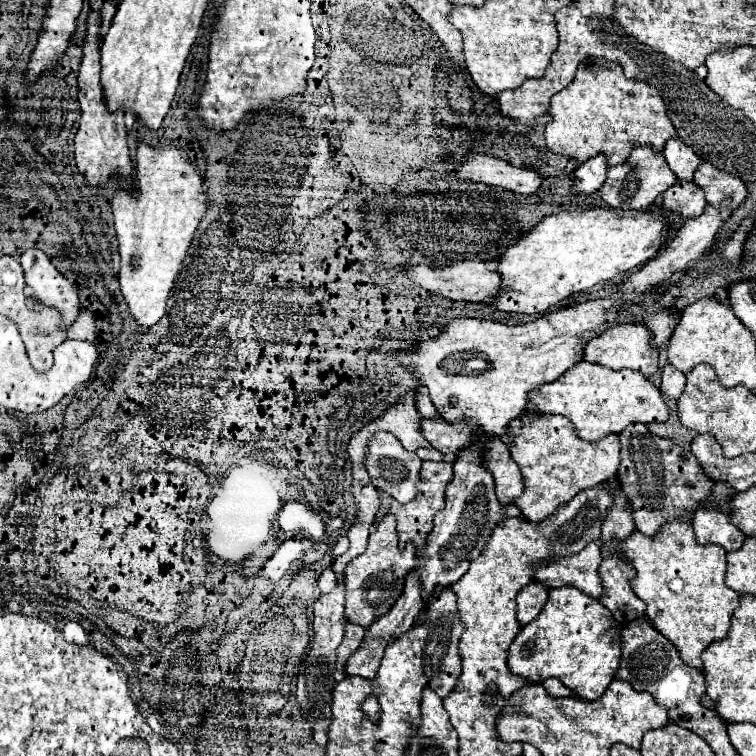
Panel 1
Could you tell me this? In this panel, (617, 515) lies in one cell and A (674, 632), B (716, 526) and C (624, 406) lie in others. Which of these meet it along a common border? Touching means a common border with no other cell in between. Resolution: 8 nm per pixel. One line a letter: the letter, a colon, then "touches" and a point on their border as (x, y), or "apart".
A: touches (624, 538)
B: apart
C: apart

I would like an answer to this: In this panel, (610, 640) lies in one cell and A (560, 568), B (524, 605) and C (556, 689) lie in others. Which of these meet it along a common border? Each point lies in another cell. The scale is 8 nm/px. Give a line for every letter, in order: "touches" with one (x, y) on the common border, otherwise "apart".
A: touches (575, 588)
B: touches (540, 610)
C: touches (561, 682)

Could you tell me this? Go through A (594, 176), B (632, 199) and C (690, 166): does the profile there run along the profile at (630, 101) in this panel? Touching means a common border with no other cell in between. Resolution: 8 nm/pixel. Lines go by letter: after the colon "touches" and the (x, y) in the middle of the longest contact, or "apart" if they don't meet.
A: touches (595, 156)
B: touches (631, 153)
C: touches (666, 142)

